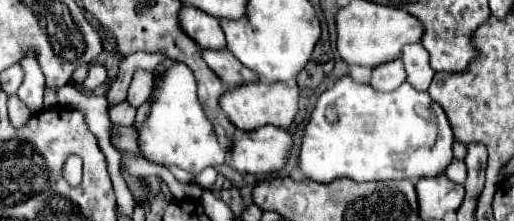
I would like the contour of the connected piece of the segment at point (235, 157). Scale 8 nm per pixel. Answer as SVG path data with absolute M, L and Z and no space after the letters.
M261 126L253 132L235 136L227 150L227 162L237 172L263 174L285 166L287 152L291 148L291 136L277 126Z

